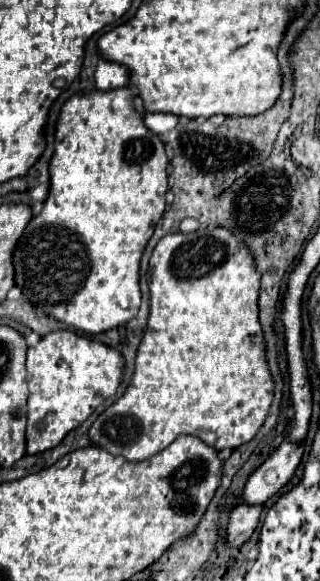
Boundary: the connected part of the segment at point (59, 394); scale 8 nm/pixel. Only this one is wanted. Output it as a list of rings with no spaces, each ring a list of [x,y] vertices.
[[[55,330],[43,336],[37,346],[29,348],[27,372],[27,454],[37,454],[55,448],[71,430],[83,424],[101,402],[115,396],[125,374],[125,358],[119,350],[79,336],[73,330]]]

